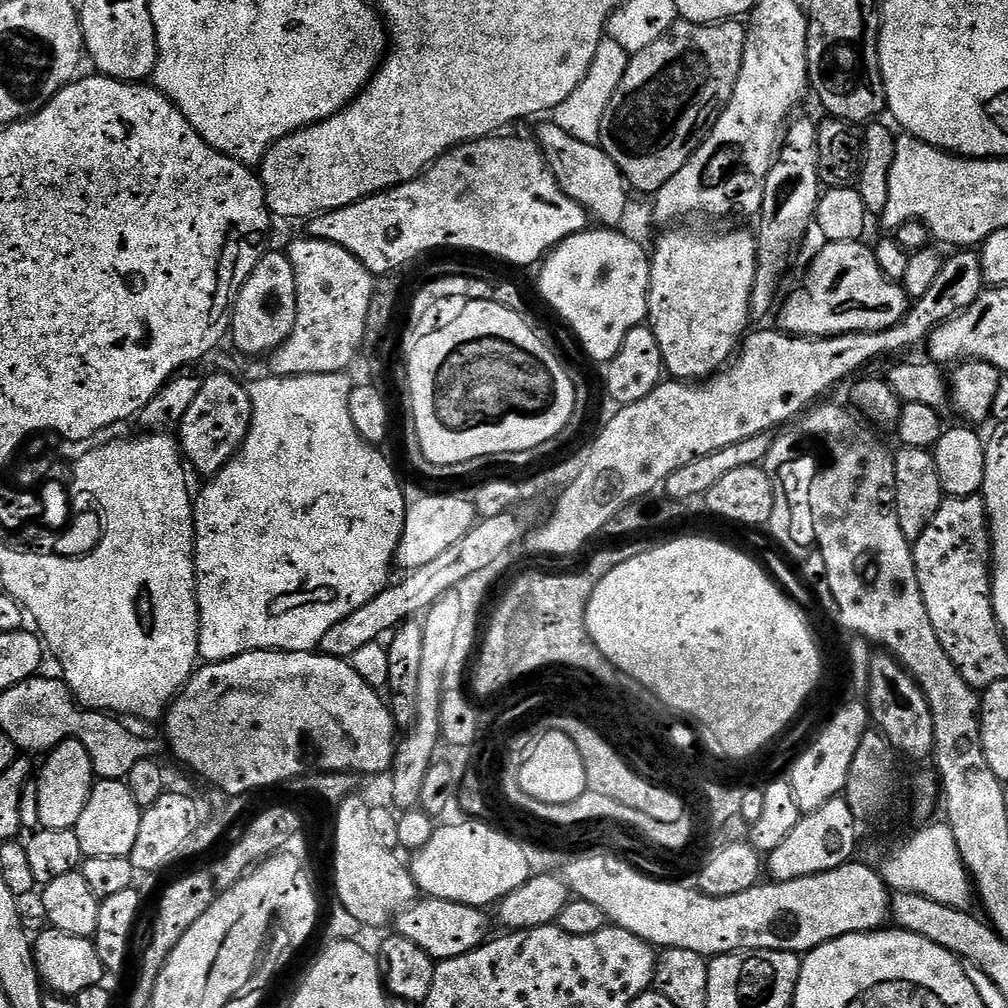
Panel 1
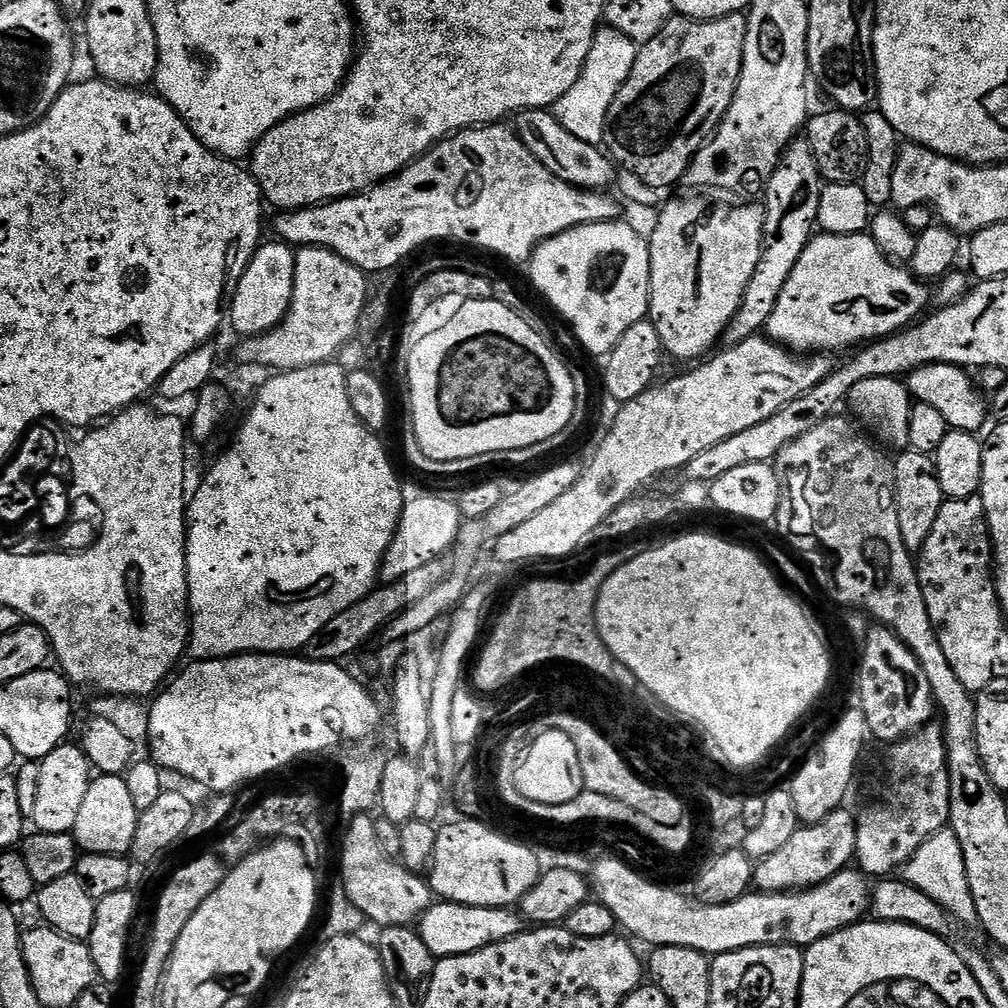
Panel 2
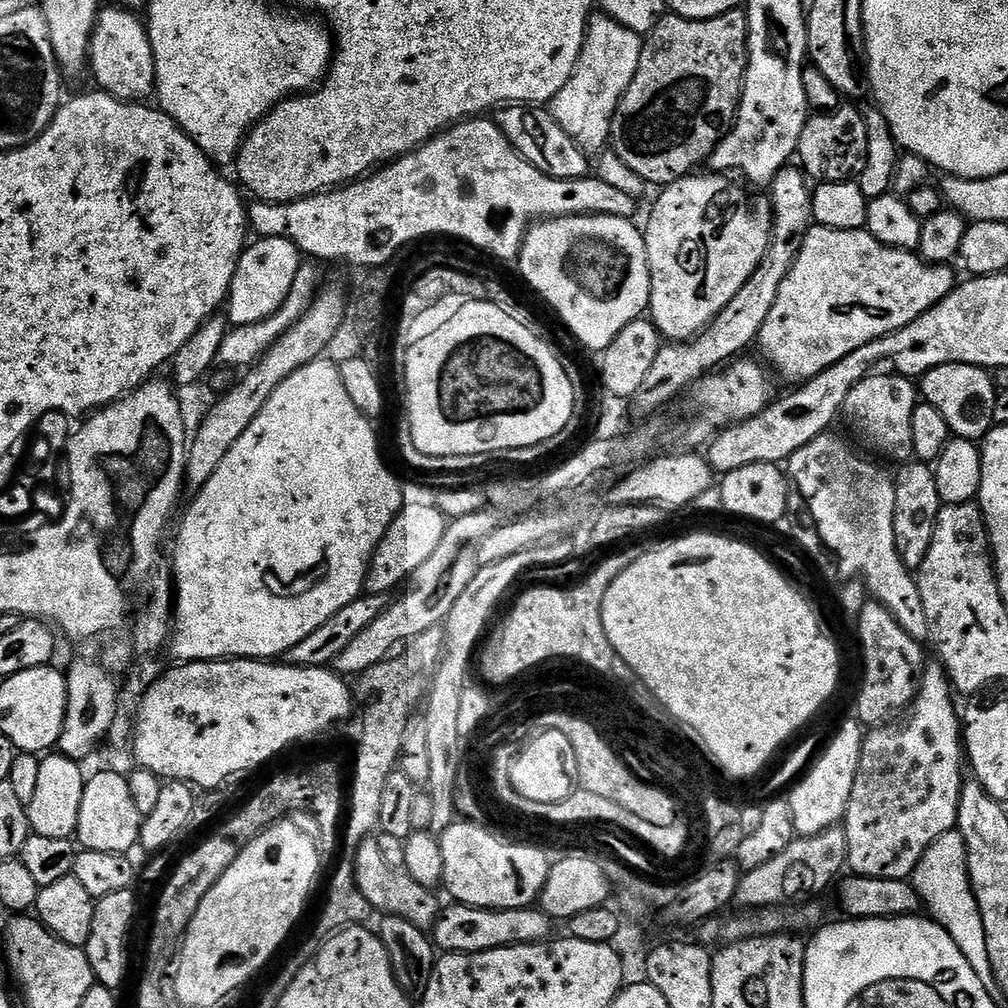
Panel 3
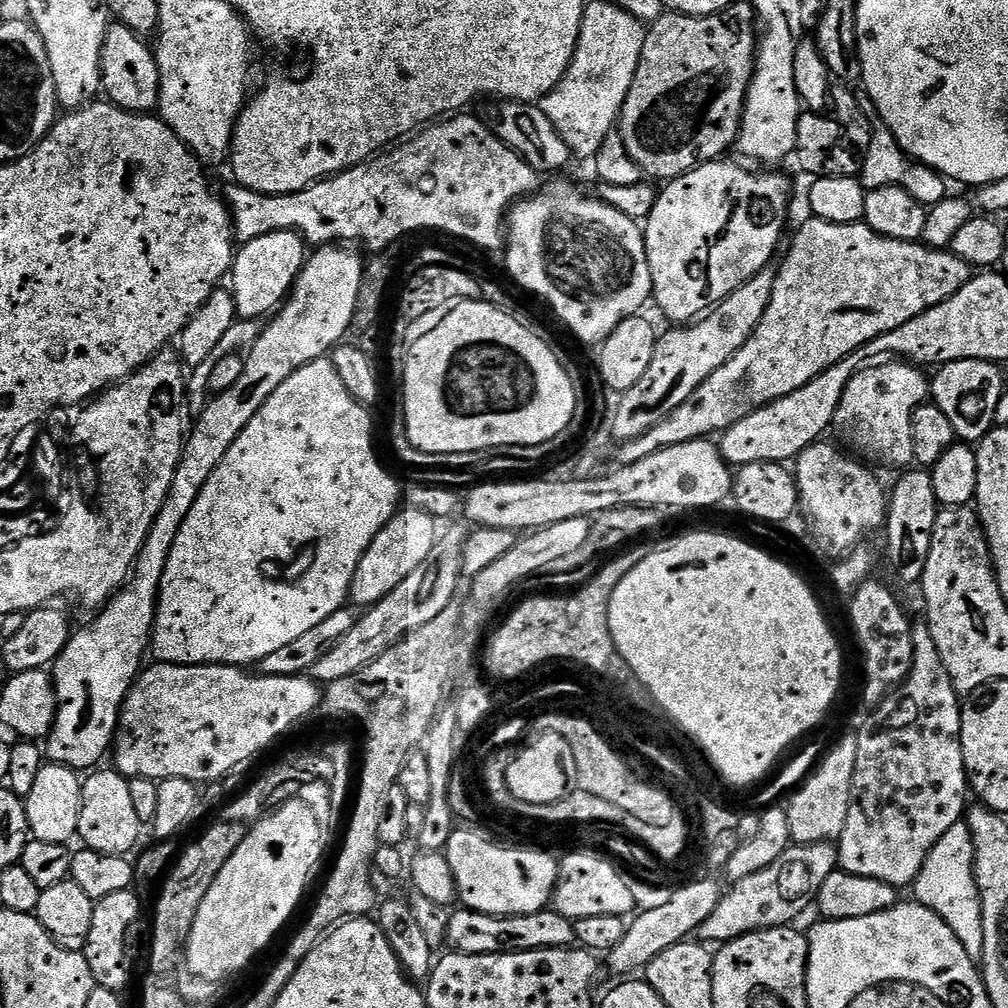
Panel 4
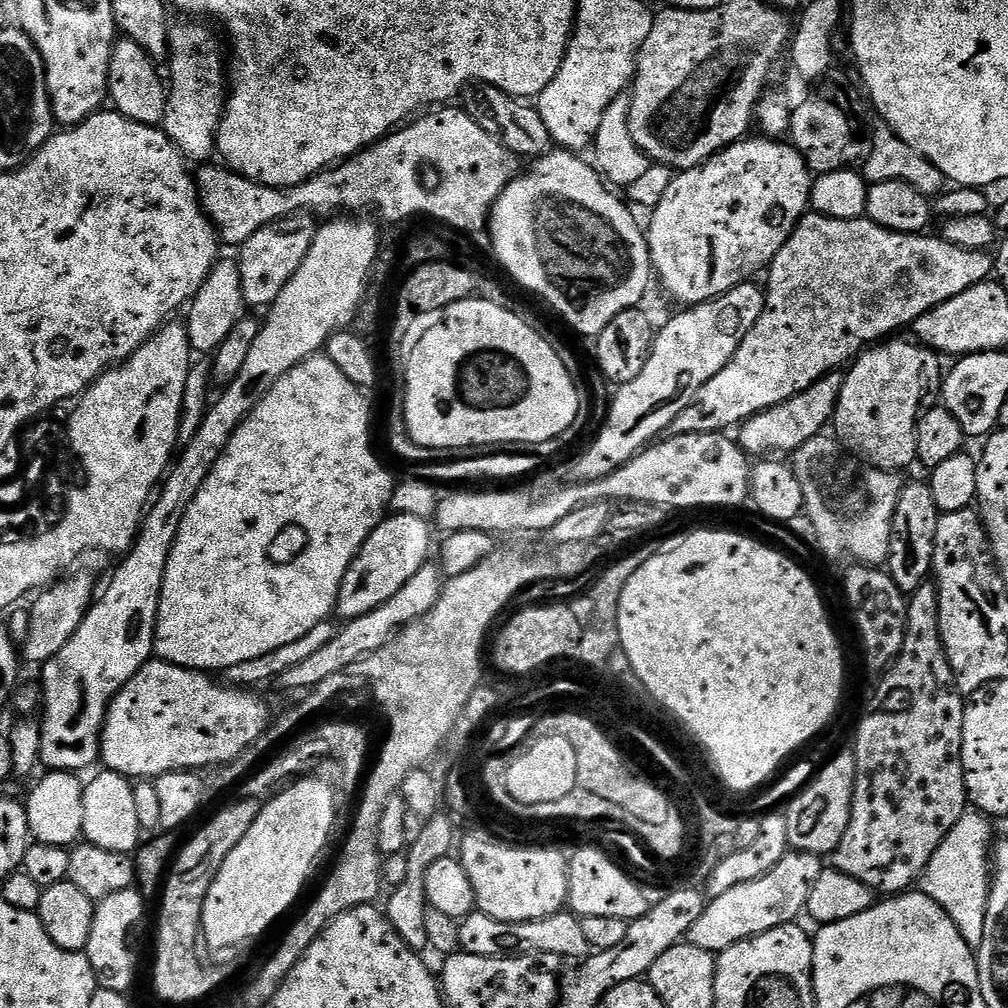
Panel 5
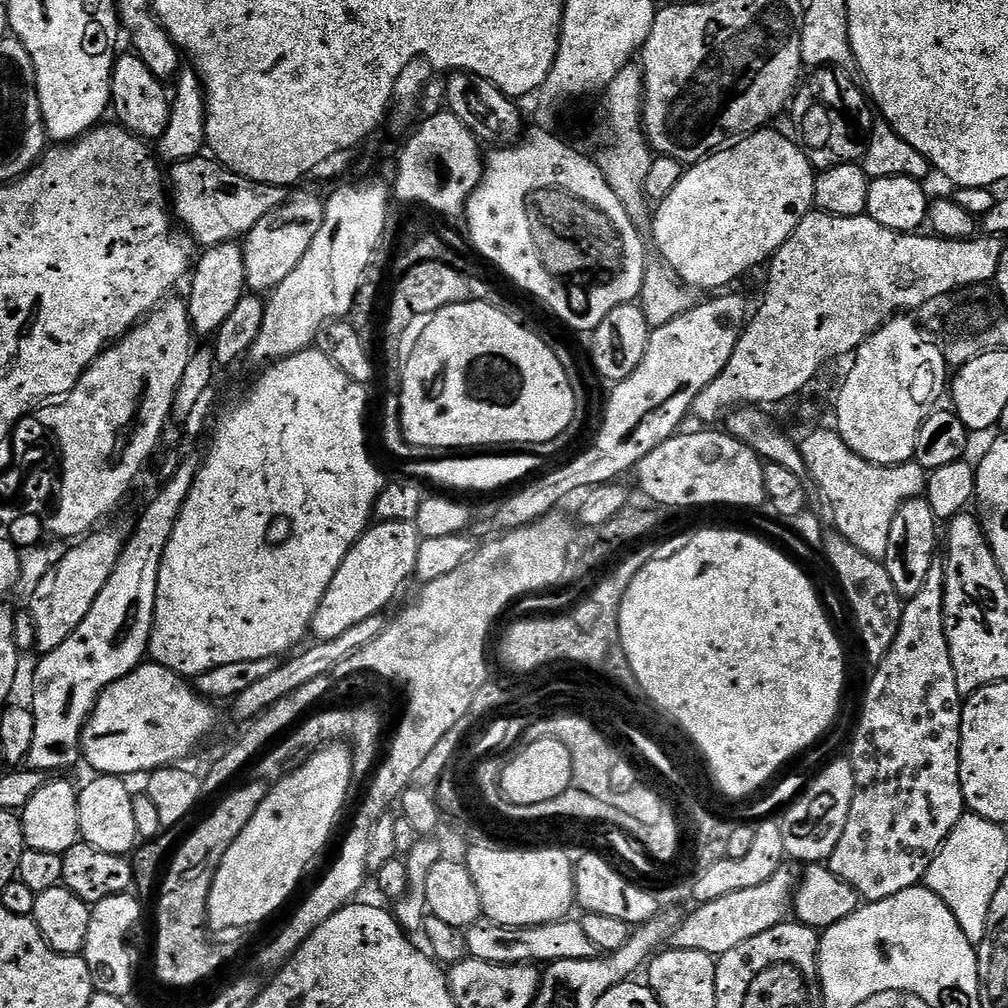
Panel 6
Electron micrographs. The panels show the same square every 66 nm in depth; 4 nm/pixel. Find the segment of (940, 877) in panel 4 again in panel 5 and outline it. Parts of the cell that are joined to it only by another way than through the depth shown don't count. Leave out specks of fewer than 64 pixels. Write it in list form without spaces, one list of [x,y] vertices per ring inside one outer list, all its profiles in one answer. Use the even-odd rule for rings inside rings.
[[[965,810],[962,818],[946,834],[942,846],[934,850],[934,858],[924,868],[924,874],[918,881],[919,891],[925,892],[931,900],[938,902],[942,910],[958,926],[962,938],[973,950],[978,950],[982,946],[982,938],[986,930],[986,910],[988,909],[988,891],[992,888],[992,878],[990,875],[990,853],[994,848],[992,840],[993,821],[985,816],[983,812],[975,810]]]

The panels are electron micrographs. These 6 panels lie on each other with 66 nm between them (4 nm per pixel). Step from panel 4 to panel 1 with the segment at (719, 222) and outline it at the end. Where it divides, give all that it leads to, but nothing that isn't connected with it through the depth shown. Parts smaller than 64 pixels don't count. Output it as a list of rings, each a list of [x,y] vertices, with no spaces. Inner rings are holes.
[[[668,230],[664,237],[656,244],[656,249],[651,249],[650,263],[652,269],[650,270],[650,282],[648,283],[648,319],[646,321],[647,327],[651,328],[652,333],[658,338],[658,346],[662,350],[662,358],[664,359],[664,366],[669,377],[675,378],[681,382],[703,382],[708,379],[709,376],[715,376],[717,372],[721,371],[735,357],[741,343],[742,337],[749,331],[750,325],[748,320],[752,316],[752,288],[754,287],[754,278],[756,277],[756,241],[757,237],[752,236],[748,232],[724,232],[721,236],[695,236],[692,232],[672,232],[676,230]]]

